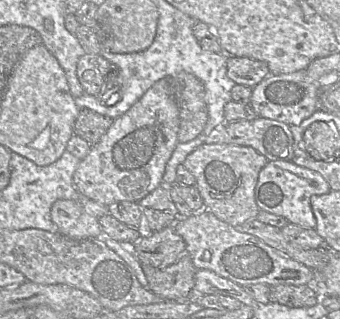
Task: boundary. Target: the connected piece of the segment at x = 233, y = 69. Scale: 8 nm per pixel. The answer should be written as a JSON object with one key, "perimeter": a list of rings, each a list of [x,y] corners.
{"perimeter":[[[230,56],[227,60],[227,76],[235,84],[253,88],[271,75],[267,64],[248,57]]]}

